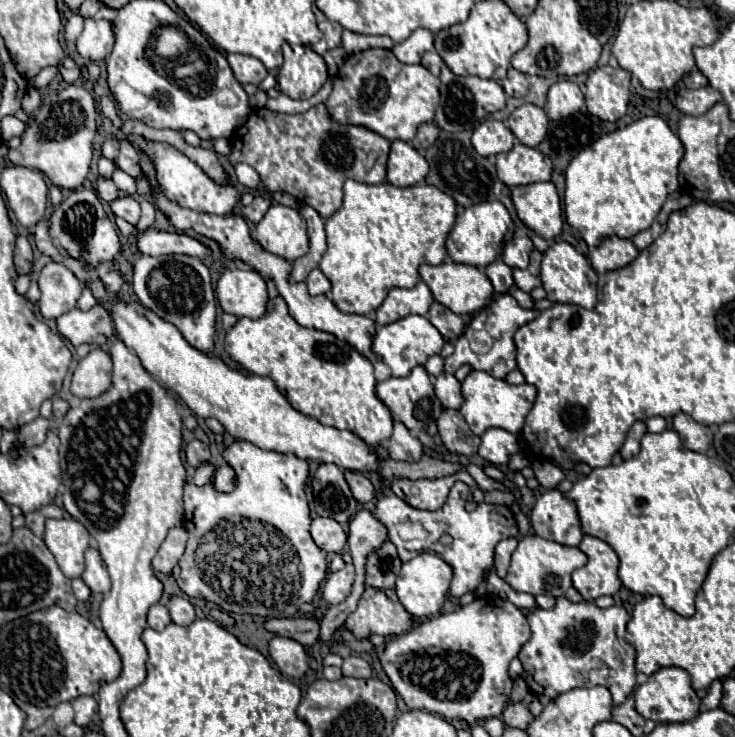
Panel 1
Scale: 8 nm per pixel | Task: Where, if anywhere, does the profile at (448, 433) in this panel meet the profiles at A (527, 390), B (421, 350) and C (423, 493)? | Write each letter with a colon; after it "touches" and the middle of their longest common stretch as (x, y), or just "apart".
A: touches (467, 424)
B: apart
C: apart

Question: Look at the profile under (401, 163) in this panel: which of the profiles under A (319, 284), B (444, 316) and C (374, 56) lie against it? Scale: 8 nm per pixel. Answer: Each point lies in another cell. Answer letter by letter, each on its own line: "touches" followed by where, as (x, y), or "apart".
A: apart
B: apart
C: touches (401, 140)

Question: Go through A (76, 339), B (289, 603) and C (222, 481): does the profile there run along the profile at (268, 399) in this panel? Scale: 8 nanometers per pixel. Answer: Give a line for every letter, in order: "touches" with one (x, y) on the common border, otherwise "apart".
A: touches (109, 316)
B: touches (270, 450)
C: apart

